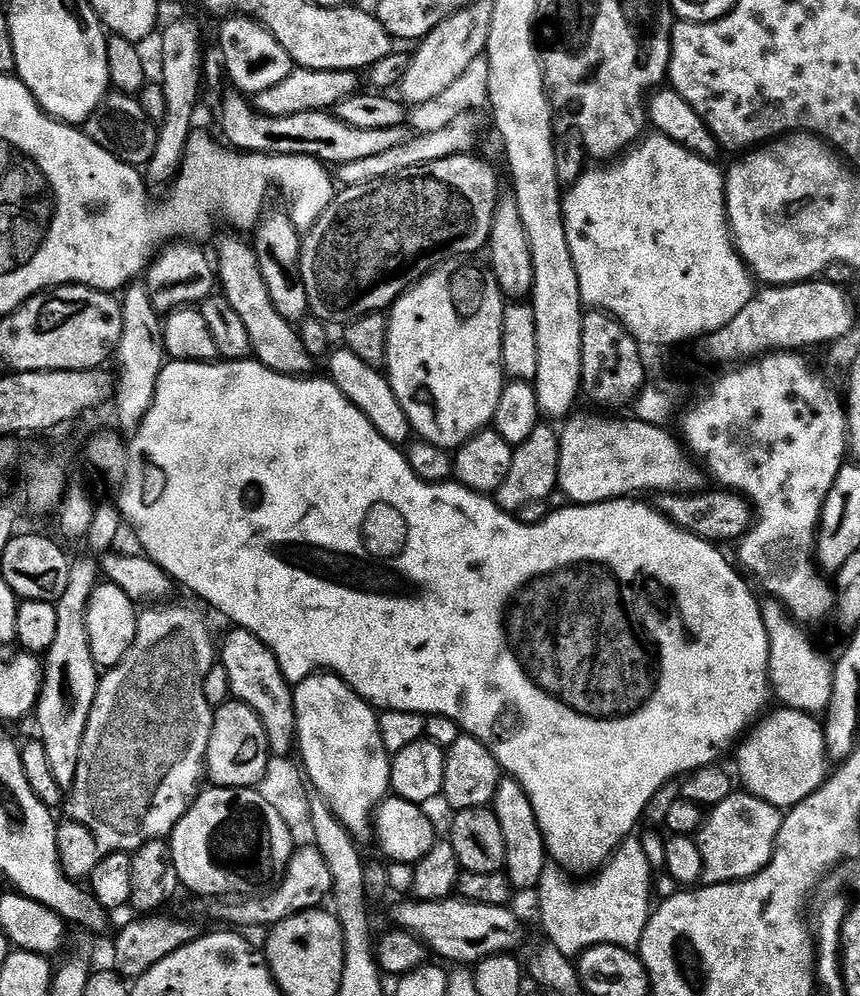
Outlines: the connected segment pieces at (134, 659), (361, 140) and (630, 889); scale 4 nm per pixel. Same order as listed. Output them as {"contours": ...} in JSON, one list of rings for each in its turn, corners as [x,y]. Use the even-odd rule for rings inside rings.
{"contours":[[[[152,606],[149,607],[147,610],[141,611],[139,613],[136,622],[136,637],[134,638],[134,642],[130,646],[130,650],[122,658],[122,662],[118,665],[117,668],[109,668],[107,669],[107,671],[103,673],[103,675],[99,677],[99,684],[97,686],[97,696],[94,698],[93,708],[90,710],[89,721],[86,722],[85,736],[82,738],[81,752],[78,754],[77,776],[72,781],[72,787],[70,789],[70,795],[72,795],[72,816],[76,820],[81,820],[81,822],[84,824],[93,825],[92,834],[96,840],[96,846],[92,852],[88,848],[82,849],[82,826],[80,823],[61,821],[57,825],[56,845],[59,848],[61,868],[64,870],[65,875],[68,876],[69,879],[82,880],[82,877],[84,877],[84,879],[86,877],[89,877],[93,869],[95,869],[97,865],[99,865],[100,862],[103,861],[105,857],[107,857],[112,852],[127,852],[127,853],[135,852],[137,849],[141,848],[141,846],[143,846],[144,844],[148,844],[152,840],[159,840],[159,839],[171,837],[172,832],[176,828],[177,822],[179,822],[179,820],[181,820],[181,818],[188,813],[188,808],[190,807],[190,805],[192,805],[193,800],[196,799],[198,793],[201,791],[202,783],[200,784],[200,776],[202,780],[202,777],[205,775],[206,772],[206,757],[208,755],[208,743],[210,742],[210,724],[206,718],[211,717],[214,712],[213,705],[208,704],[206,702],[206,694],[204,693],[204,679],[206,678],[206,674],[208,673],[208,671],[212,669],[212,665],[214,661],[217,659],[218,652],[215,647],[212,649],[212,636],[210,633],[208,633],[207,626],[204,625],[202,621],[200,621],[200,616],[198,613],[191,612],[191,610],[188,608],[164,608],[164,607],[165,606]]],[[[228,90],[220,104],[220,128],[224,131],[223,139],[239,151],[267,152],[269,156],[313,156],[328,166],[374,158],[374,154],[382,154],[382,150],[390,150],[390,146],[398,146],[406,139],[403,127],[362,130],[342,122],[331,111],[267,116],[247,95],[235,90]]],[[[633,834],[587,882],[573,882],[560,870],[545,870],[538,885],[538,916],[548,916],[548,920],[608,920],[608,944],[611,940],[628,940],[628,949],[635,949],[648,925],[652,875],[654,869],[647,861],[640,837]]]]}

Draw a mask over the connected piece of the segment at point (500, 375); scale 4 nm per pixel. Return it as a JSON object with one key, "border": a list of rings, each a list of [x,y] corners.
{"border":[[[451,259],[445,260],[443,264],[439,264],[437,268],[432,269],[431,272],[428,272],[418,283],[413,284],[411,288],[408,289],[404,295],[399,296],[396,299],[396,303],[392,305],[390,309],[390,315],[387,317],[388,322],[388,354],[386,357],[386,375],[392,384],[392,389],[394,390],[394,394],[398,398],[398,402],[402,406],[402,410],[406,414],[406,418],[408,419],[408,425],[412,427],[413,433],[423,443],[425,444],[433,444],[434,446],[438,446],[439,448],[447,448],[449,450],[455,450],[460,447],[460,445],[467,442],[470,437],[475,436],[477,432],[487,429],[489,425],[495,421],[496,411],[498,410],[498,398],[502,398],[502,390],[504,389],[506,383],[506,373],[504,371],[504,359],[502,358],[502,338],[504,337],[504,318],[506,315],[506,307],[504,308],[504,304],[506,305],[506,297],[503,293],[500,292],[499,284],[496,281],[495,277],[492,275],[491,271],[479,268],[476,264],[468,264],[472,262],[465,262],[463,259]]]}

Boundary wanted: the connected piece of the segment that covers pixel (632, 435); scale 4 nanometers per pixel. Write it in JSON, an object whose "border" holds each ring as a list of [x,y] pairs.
{"border":[[[575,416],[567,421],[564,432],[562,428],[559,433],[558,488],[572,499],[569,501],[573,505],[604,504],[608,500],[640,494],[636,492],[695,494],[705,487],[705,469],[693,459],[689,449],[663,427],[637,418],[599,420],[596,416]]]}

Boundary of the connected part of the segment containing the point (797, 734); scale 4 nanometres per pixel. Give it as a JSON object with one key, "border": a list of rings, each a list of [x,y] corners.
{"border":[[[785,706],[777,709],[777,712],[769,711],[747,733],[748,741],[735,749],[736,776],[749,795],[762,798],[781,810],[791,810],[821,787],[830,759],[824,729],[815,715]]]}

